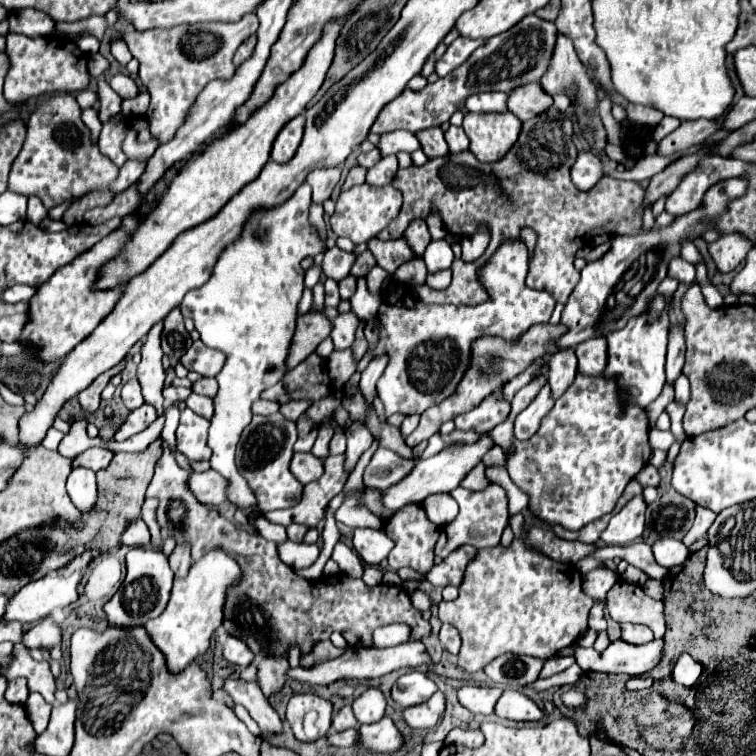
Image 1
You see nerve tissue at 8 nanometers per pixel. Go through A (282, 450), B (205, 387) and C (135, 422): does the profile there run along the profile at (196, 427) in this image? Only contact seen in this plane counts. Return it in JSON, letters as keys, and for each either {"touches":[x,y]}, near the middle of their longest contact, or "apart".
{"A":"apart","B":"apart","C":"apart"}

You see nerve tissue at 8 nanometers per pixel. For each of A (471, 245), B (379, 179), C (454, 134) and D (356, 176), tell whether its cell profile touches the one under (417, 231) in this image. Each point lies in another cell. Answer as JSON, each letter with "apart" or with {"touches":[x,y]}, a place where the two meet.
{"A":"apart","B":"apart","C":"apart","D":"apart"}

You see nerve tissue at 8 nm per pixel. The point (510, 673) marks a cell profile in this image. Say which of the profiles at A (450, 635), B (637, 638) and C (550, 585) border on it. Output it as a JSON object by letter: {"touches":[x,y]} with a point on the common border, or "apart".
{"A":"apart","B":"apart","C":{"touches":[514,653]}}

